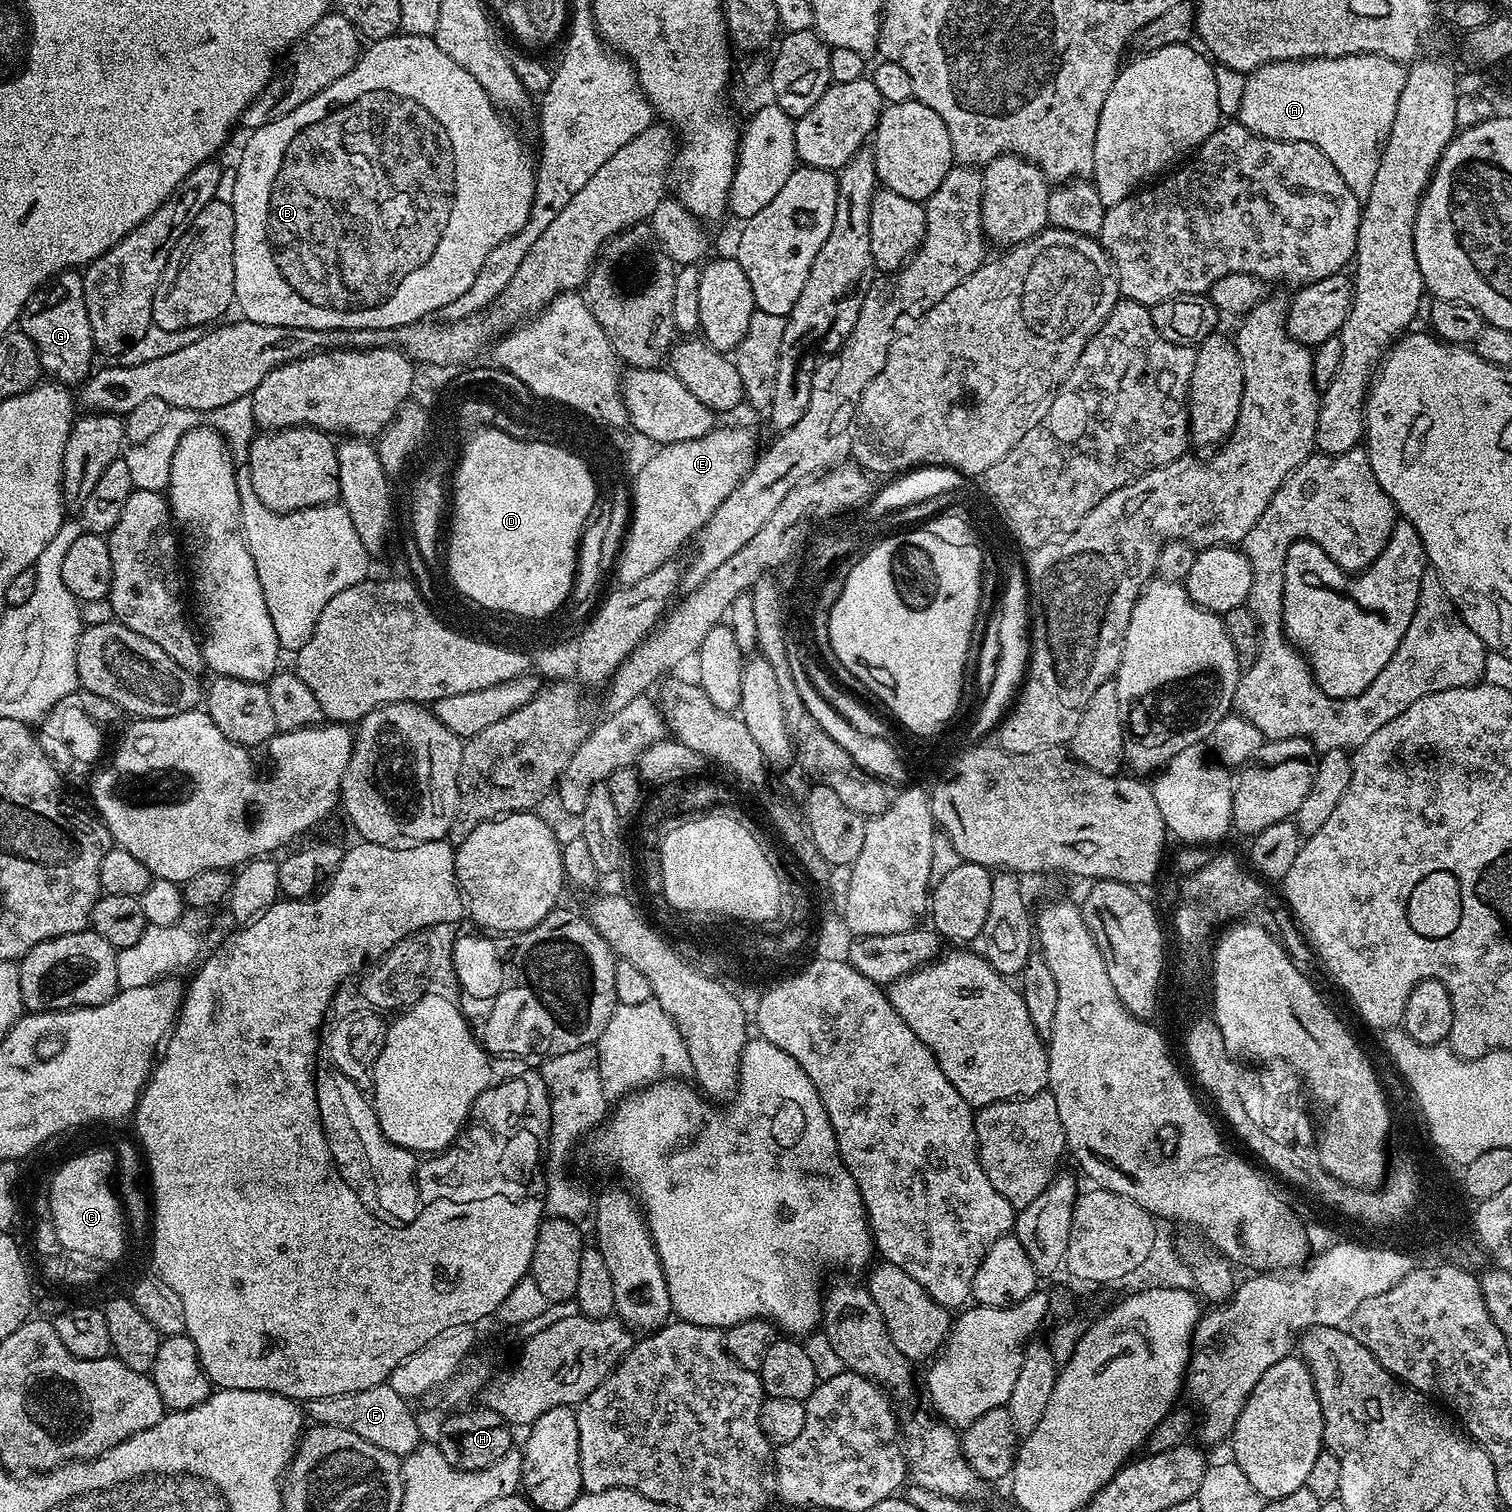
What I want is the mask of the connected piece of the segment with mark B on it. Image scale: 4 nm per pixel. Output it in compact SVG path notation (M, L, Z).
M397 34L385 40L377 40L369 43L367 47L361 51L360 61L356 63L354 70L350 70L350 74L338 78L338 82L334 82L329 88L322 90L322 94L310 98L310 102L298 106L298 110L290 110L290 114L286 114L266 126L255 129L255 131L251 133L252 137L245 142L244 149L240 152L240 161L236 164L236 181L232 184L232 196L230 195L230 203L234 210L233 264L234 290L236 291L235 303L238 305L238 308L240 306L241 310L244 311L241 312L243 319L262 322L270 326L306 326L307 328L397 328L398 326L412 324L415 320L423 320L431 317L433 314L439 313L436 312L439 308L447 309L455 300L462 298L462 294L466 294L466 290L470 290L470 286L474 286L474 282L482 270L482 262L486 262L490 250L494 250L494 246L498 246L507 236L518 234L518 230L522 230L522 226L526 226L526 218L530 218L530 206L534 202L537 169L534 167L533 161L531 164L531 162L524 157L524 148L520 145L519 138L504 125L503 118L505 119L486 94L486 90L482 90L482 86L478 82L474 82L474 78L465 68L458 66L458 62L451 60L449 56L436 45L435 39L427 36Z

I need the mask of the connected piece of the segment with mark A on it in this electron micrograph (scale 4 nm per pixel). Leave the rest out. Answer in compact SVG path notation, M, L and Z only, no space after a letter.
M1321 56L1318 60L1262 64L1245 79L1238 120L1268 140L1297 140L1318 146L1362 202L1374 186L1380 150L1390 134L1407 77L1408 68L1386 56Z

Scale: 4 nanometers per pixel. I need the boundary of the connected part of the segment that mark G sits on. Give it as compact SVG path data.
M65 270L52 277L42 288L36 289L35 296L29 300L18 321L19 331L24 332L34 342L38 350L40 367L45 377L65 386L83 385L93 371L92 352L97 351L96 343L90 330L90 314L86 314L84 301L84 277L79 271Z

